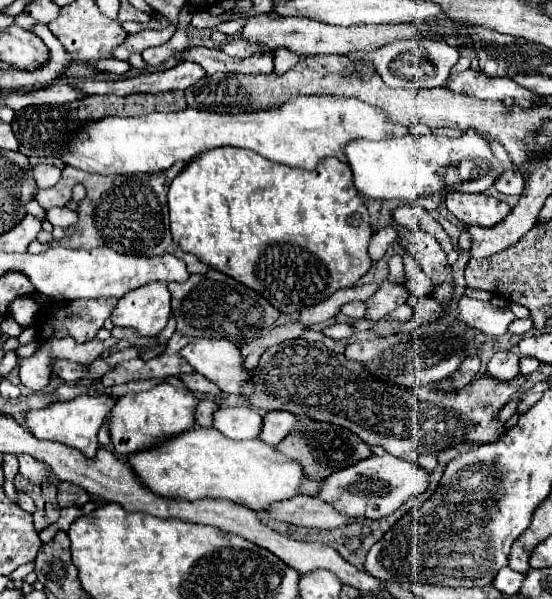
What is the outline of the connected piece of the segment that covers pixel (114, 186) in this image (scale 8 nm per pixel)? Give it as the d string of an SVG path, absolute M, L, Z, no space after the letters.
M183 162L173 164L169 170L153 172L153 174L123 174L123 176L101 176L101 174L89 174L77 168L65 166L61 172L61 180L49 188L37 192L37 202L49 210L53 207L64 207L71 202L71 188L81 182L87 190L85 198L77 204L79 220L73 226L71 234L67 234L61 241L51 241L41 244L34 240L28 246L28 252L41 253L47 248L63 246L70 249L92 249L97 246L109 246L121 254L137 254L137 256L157 256L159 246L161 250L185 260L191 274L205 274L211 266L201 262L197 256L187 254L171 240L169 232L169 210L167 210L167 188L171 184L171 178L177 176L185 168Z

